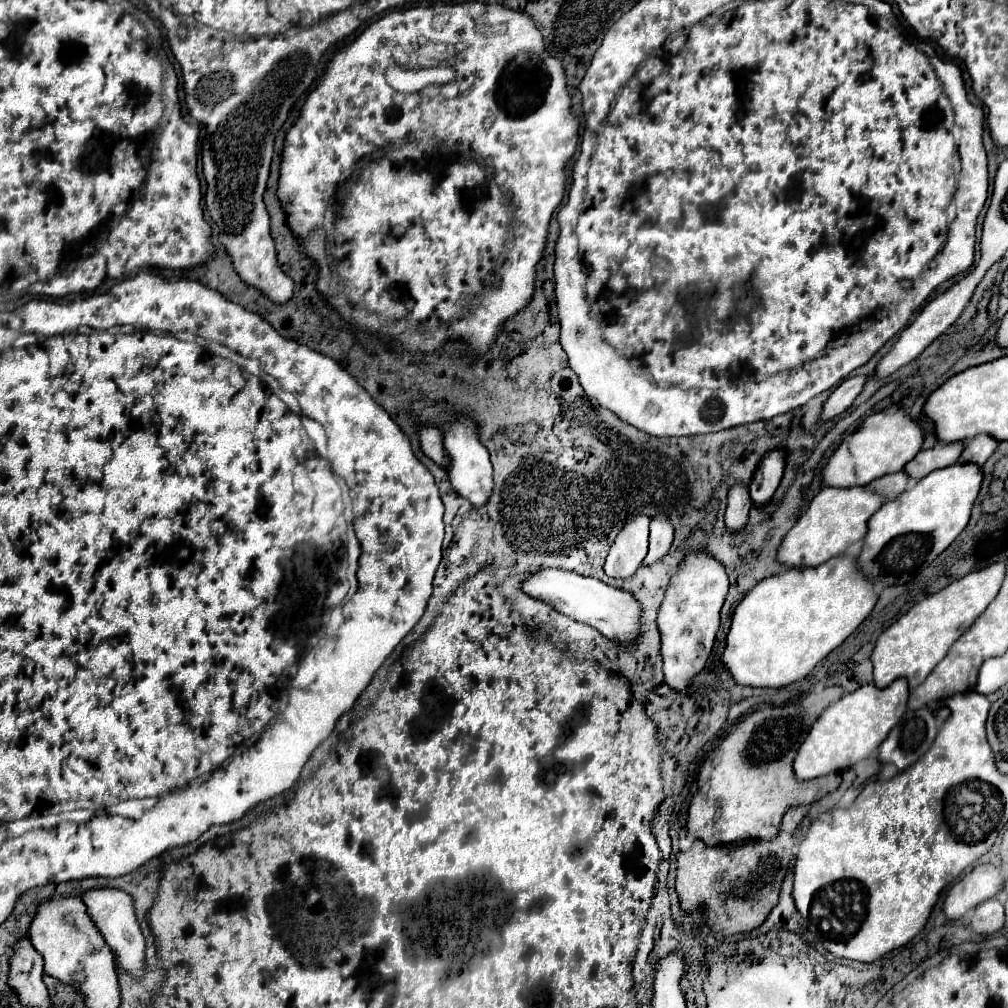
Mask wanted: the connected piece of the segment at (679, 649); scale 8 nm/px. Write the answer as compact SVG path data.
M692 553L682 561L672 587L668 587L664 603L658 613L658 629L662 635L664 679L684 695L690 695L692 679L704 669L712 653L716 631L720 627L720 609L728 593L728 577L724 567L706 553Z

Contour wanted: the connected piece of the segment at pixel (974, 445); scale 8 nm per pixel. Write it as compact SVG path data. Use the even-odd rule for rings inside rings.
M976 435L974 439L968 441L968 447L964 449L964 455L960 455L960 463L968 461L968 463L976 463L976 465L984 465L986 459L998 449L998 439L990 437L990 435Z

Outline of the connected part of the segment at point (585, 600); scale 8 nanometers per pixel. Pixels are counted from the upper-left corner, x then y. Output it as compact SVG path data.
M538 569L536 573L528 575L522 581L520 589L534 599L550 603L558 613L598 629L604 637L620 645L638 643L638 637L642 633L642 605L628 591L620 591L598 579L582 577L574 571L562 571L562 569L544 569L544 571Z

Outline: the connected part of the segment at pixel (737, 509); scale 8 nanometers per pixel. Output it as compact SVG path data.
M734 485L728 493L728 509L726 509L726 527L730 533L738 533L748 523L748 513L752 507L752 499L748 495L746 485Z

